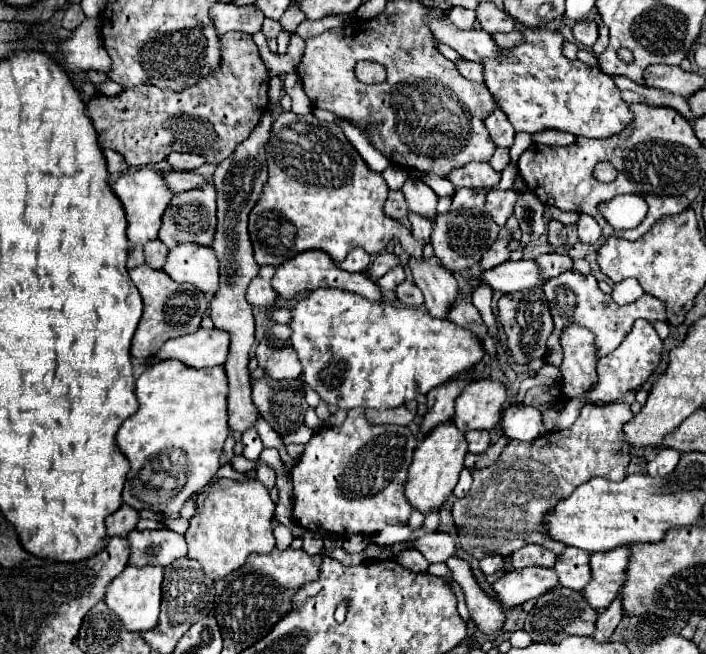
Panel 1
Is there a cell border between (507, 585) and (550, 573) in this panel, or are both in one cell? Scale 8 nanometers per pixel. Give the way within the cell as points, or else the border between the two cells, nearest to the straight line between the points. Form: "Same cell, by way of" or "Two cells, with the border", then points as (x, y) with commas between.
Same cell, by way of (516, 592), (547, 581)

